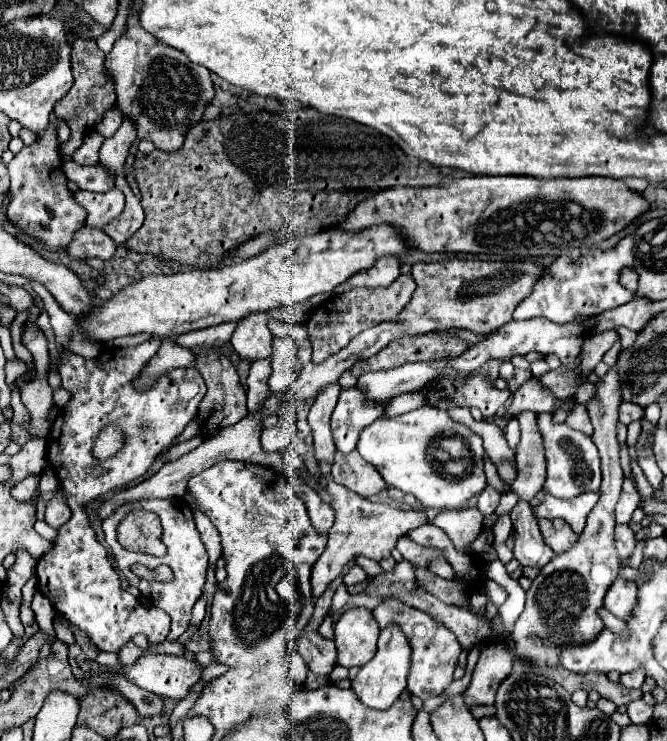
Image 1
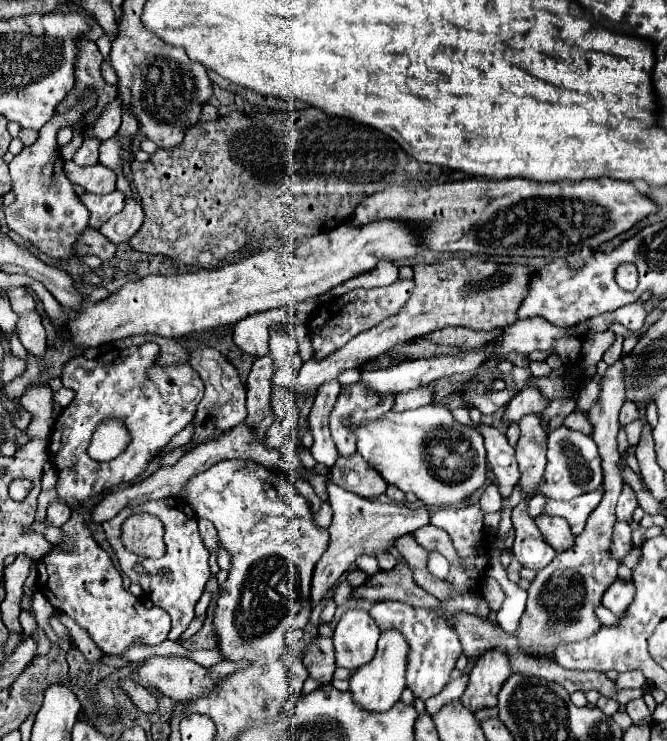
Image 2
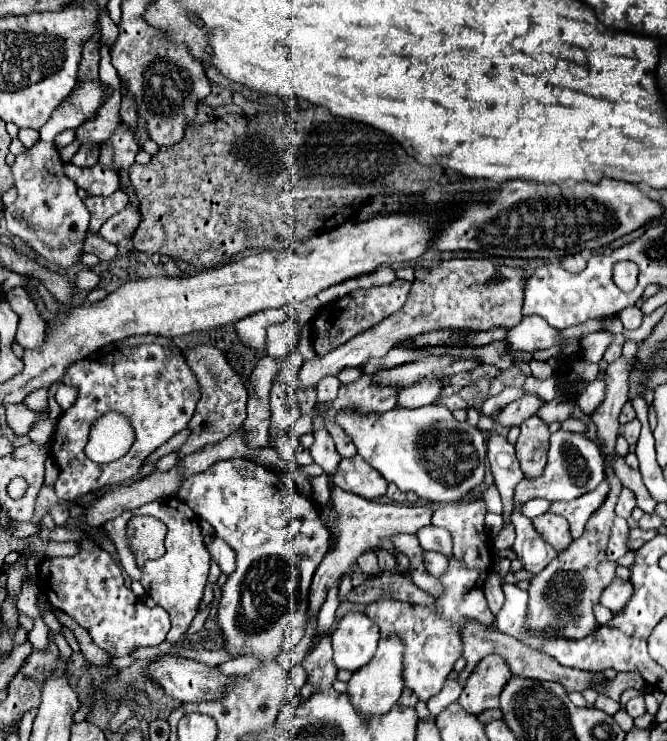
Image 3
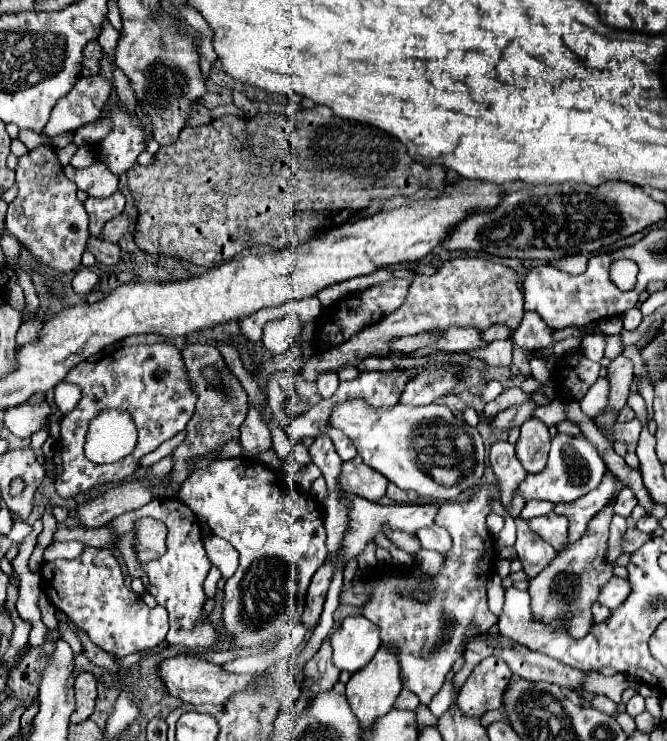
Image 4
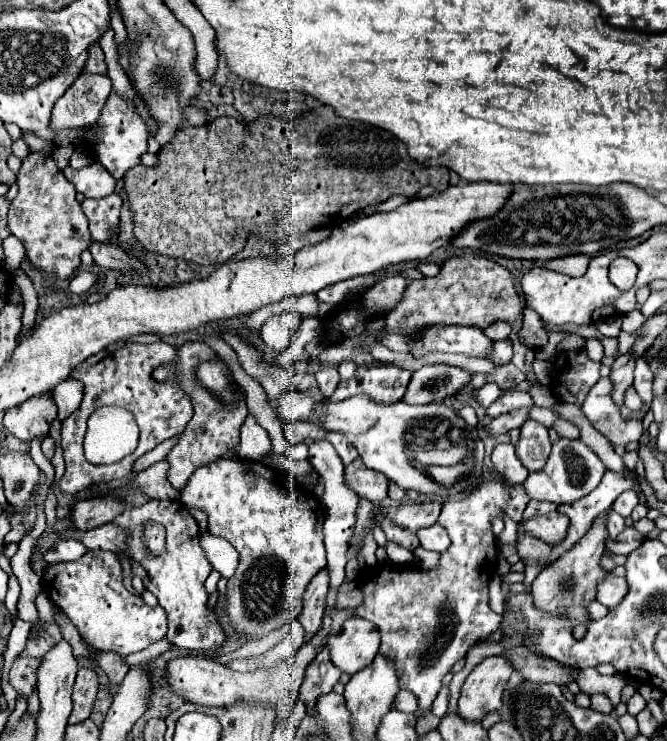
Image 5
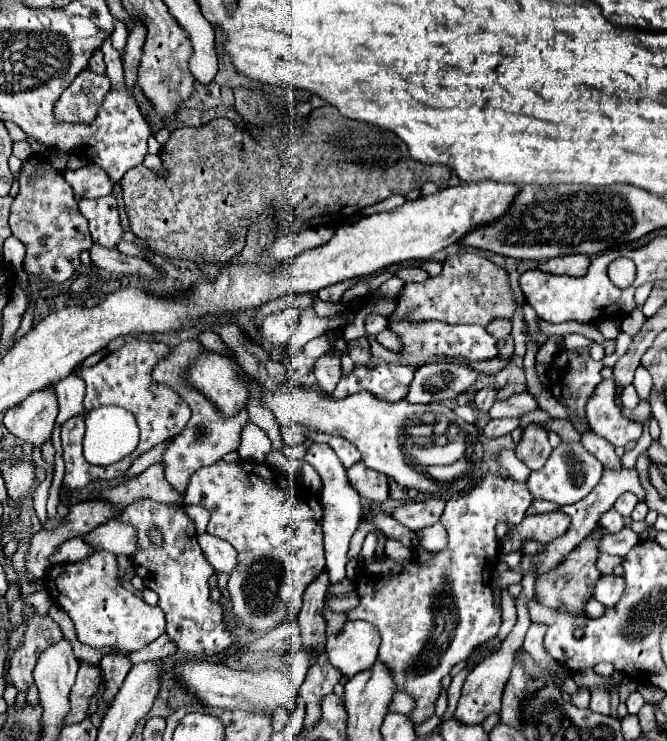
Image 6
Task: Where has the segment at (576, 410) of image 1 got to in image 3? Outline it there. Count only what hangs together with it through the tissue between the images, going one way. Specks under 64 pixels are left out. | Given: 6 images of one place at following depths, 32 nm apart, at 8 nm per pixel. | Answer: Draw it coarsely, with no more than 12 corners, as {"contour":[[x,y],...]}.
{"contour":[[570,416],[562,422],[564,430],[582,432],[588,430],[586,422]]}

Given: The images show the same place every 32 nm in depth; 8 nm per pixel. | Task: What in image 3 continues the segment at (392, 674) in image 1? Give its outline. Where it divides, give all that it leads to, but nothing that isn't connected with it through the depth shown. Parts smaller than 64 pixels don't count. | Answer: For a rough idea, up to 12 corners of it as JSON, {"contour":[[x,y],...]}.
{"contour":[[382,636],[348,680],[362,716],[388,712],[404,688],[404,642]]}

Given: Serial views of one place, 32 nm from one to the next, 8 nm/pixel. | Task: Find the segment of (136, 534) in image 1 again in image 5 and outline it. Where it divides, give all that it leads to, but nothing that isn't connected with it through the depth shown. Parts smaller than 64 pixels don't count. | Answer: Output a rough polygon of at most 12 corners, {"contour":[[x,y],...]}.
{"contour":[[156,522],[144,524],[148,556],[166,552],[166,530]]}

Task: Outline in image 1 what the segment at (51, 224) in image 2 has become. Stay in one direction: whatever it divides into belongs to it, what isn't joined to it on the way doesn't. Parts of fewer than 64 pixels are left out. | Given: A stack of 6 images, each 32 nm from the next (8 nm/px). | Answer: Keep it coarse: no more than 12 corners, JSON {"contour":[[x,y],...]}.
{"contour":[[54,128],[8,164],[8,222],[64,250],[84,210]]}

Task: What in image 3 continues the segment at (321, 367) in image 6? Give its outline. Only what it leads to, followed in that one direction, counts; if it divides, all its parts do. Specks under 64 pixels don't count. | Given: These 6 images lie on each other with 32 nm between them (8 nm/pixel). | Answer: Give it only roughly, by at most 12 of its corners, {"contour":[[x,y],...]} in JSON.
{"contour":[[324,378],[316,386],[316,408],[332,402],[340,388],[338,378]]}

